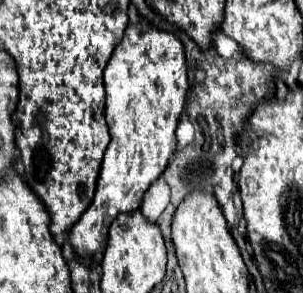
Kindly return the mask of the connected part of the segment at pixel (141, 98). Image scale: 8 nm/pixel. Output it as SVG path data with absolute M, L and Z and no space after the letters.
M143 17L137 23L129 23L105 67L103 83L107 93L105 117L111 143L103 157L93 203L71 229L69 243L81 257L99 257L115 217L139 209L145 191L163 173L169 157L175 153L175 129L189 91L181 39L153 27Z

